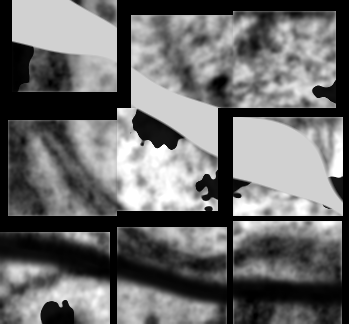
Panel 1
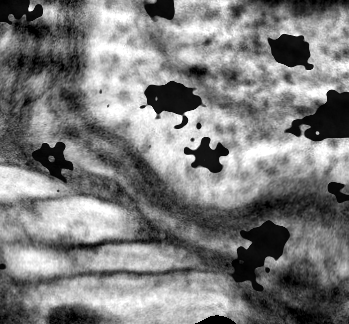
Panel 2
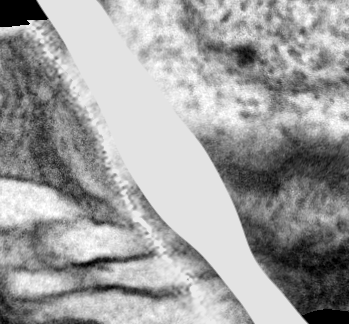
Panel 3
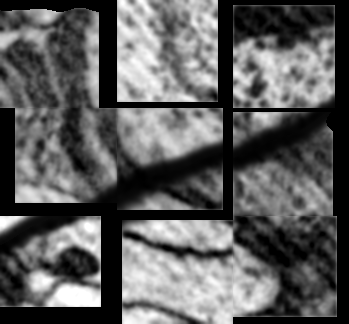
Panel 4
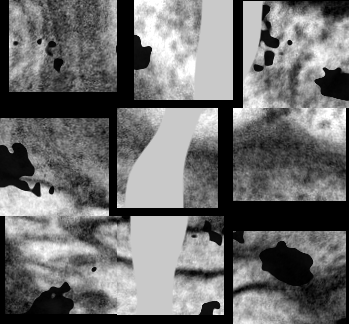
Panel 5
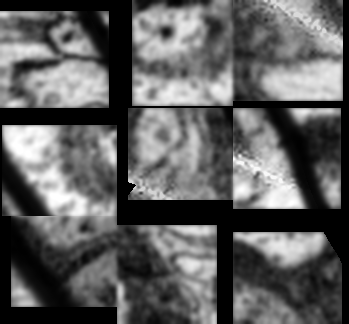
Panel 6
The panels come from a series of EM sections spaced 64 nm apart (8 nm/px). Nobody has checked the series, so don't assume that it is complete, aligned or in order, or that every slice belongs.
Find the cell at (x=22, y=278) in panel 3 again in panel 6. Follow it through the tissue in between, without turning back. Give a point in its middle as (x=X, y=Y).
(x=10, y=55)

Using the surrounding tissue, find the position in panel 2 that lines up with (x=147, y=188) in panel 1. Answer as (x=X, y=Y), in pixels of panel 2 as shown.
(x=175, y=145)

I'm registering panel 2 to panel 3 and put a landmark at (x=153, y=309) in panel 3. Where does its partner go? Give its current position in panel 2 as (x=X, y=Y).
(x=156, y=293)

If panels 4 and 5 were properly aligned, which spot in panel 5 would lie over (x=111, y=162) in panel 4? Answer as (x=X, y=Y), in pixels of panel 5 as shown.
(x=64, y=152)

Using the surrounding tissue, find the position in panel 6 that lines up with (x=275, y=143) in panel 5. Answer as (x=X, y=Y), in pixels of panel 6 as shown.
(x=327, y=158)

